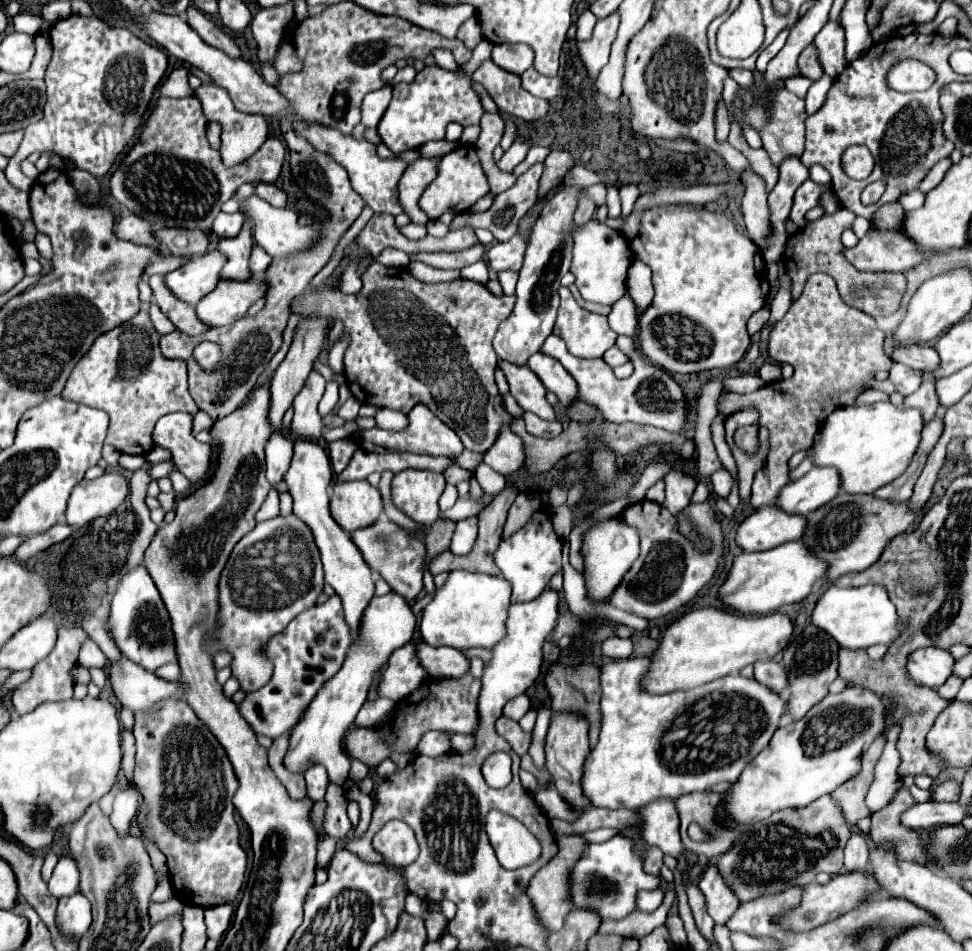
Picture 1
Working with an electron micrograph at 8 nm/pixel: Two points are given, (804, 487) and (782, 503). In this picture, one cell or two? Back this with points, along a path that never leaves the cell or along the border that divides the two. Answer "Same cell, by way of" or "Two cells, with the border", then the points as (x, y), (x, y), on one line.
Same cell, by way of (793, 497)

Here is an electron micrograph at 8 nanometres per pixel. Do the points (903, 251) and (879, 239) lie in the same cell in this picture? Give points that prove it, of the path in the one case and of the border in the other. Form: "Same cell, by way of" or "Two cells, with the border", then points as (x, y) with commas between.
Same cell, by way of (886, 252)

